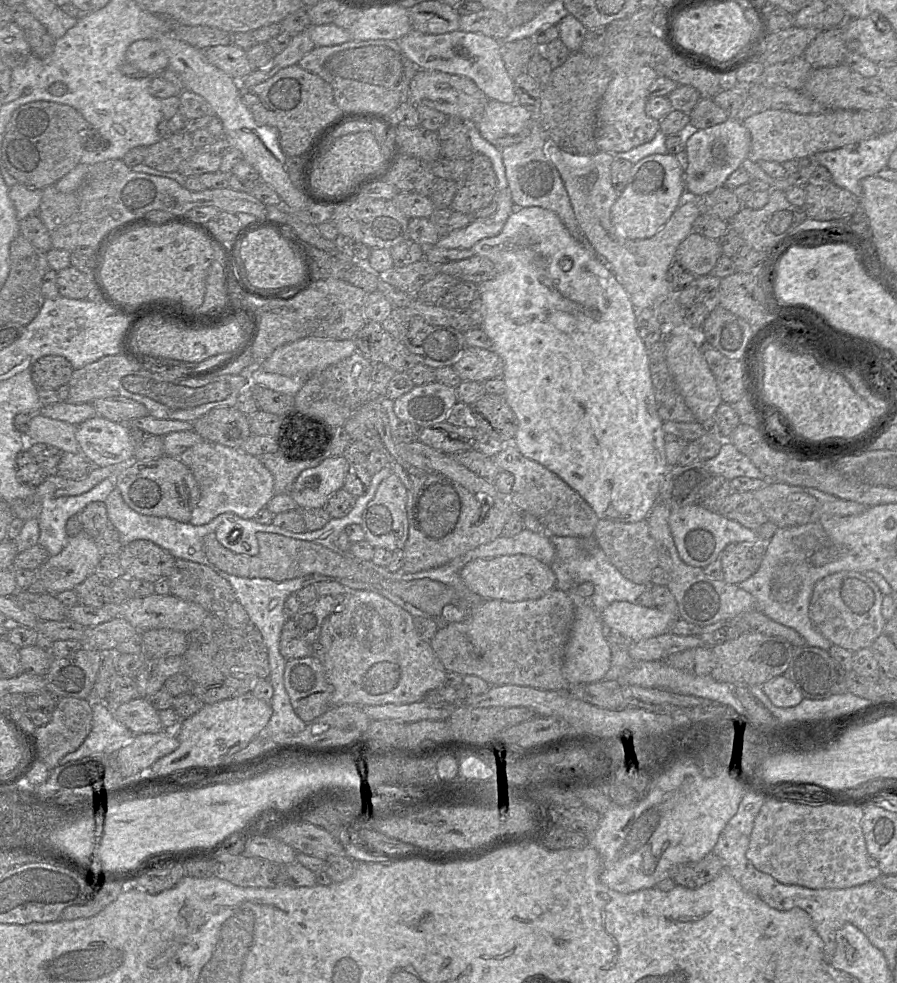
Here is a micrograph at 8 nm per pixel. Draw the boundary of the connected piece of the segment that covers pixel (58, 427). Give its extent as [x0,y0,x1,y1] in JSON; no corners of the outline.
[25,412,80,453]

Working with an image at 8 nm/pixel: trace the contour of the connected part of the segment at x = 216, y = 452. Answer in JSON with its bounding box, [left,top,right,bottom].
[178,440,275,525]

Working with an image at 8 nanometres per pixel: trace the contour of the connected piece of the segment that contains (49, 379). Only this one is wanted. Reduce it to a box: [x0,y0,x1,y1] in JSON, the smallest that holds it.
[31,355,73,390]

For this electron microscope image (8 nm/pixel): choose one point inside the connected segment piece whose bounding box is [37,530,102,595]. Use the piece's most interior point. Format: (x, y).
(78, 560)

